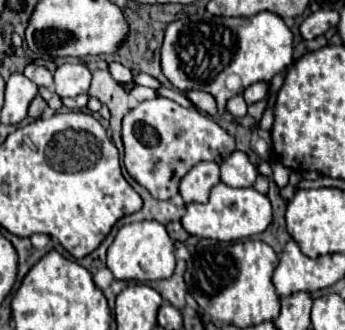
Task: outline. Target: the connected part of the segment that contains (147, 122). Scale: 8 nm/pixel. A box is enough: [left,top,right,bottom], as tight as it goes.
[123,98,235,200]

